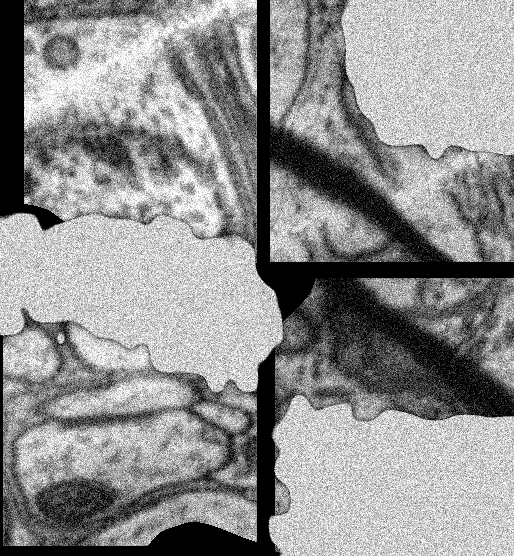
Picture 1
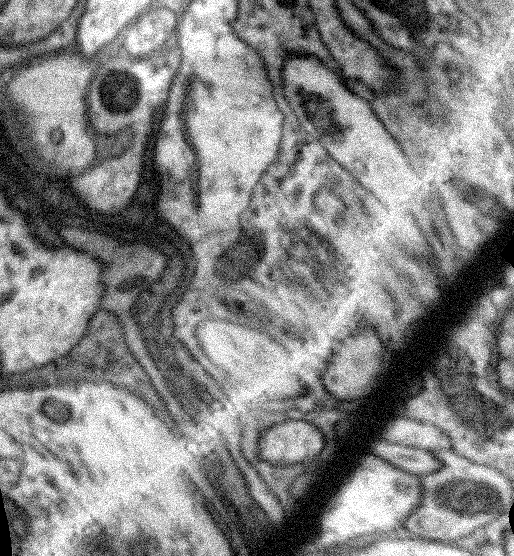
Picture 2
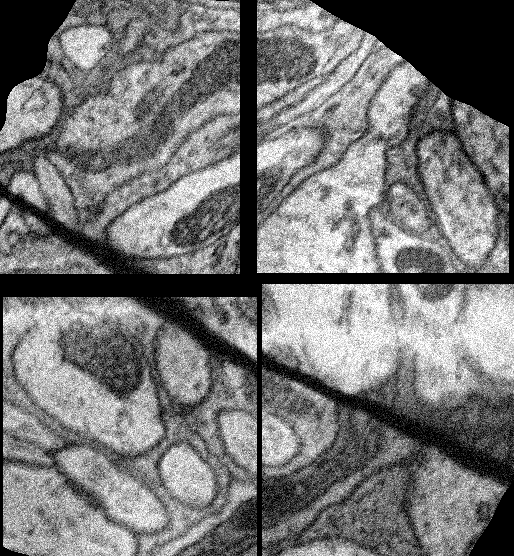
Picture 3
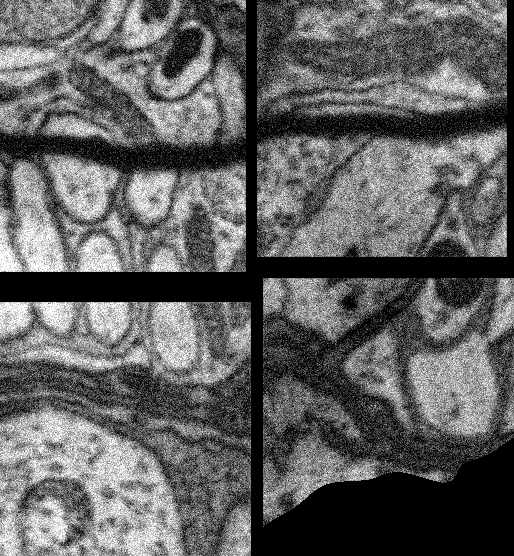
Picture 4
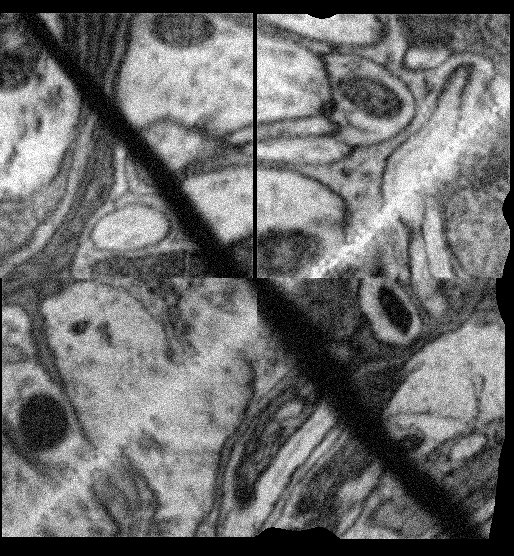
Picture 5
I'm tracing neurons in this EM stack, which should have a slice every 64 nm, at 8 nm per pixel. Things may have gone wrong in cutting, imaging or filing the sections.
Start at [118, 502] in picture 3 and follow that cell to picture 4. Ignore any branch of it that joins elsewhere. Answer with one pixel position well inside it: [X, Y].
[37, 236]

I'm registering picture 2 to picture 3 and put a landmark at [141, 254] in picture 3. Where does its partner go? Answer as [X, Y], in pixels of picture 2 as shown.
[365, 178]

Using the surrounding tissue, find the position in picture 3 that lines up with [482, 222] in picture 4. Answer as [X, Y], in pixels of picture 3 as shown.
[419, 221]

